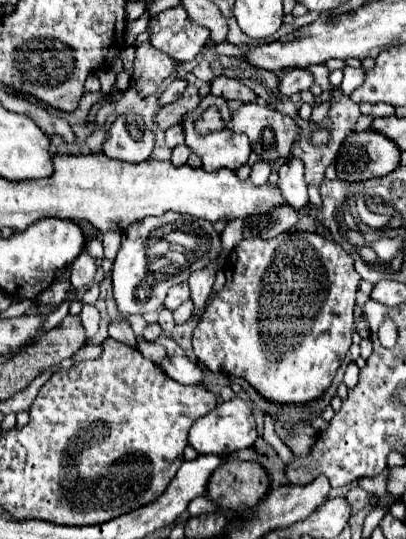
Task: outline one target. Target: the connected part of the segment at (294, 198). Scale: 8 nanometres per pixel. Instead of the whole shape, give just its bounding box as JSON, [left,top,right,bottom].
[277,158,309,210]

